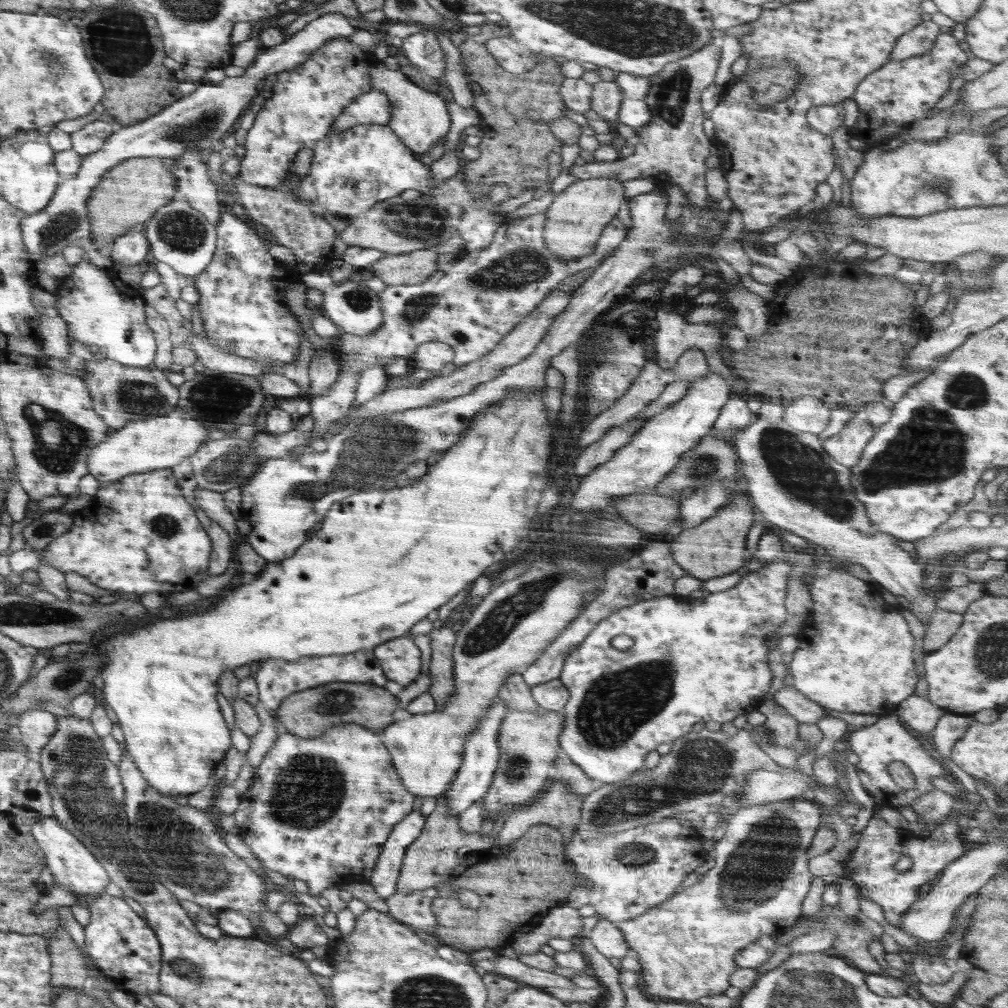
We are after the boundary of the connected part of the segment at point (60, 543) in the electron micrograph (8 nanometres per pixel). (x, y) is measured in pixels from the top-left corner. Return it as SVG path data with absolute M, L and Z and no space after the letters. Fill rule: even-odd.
M160 468L139 475L124 476L114 483L98 487L87 508L74 513L72 525L62 535L56 537L42 553L25 547L8 556L11 572L22 574L28 570L38 570L40 564L48 562L58 572L76 572L90 580L92 584L110 592L134 592L138 596L147 592L178 594L195 590L210 575L208 563L212 554L212 543L208 533L196 518L195 510L184 499L182 489L171 468Z

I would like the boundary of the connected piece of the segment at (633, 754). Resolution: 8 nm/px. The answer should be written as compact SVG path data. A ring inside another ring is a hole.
M774 560L772 563L764 565L758 571L748 573L740 579L740 582L727 590L711 593L706 598L694 599L691 597L680 598L661 597L653 600L636 602L626 608L620 608L618 612L612 613L612 616L600 620L596 628L584 638L582 644L572 650L571 655L566 658L562 672L559 674L561 684L568 689L569 699L564 705L562 713L564 714L564 730L560 734L559 746L562 753L570 757L572 762L580 765L580 768L592 779L596 779L600 784L615 783L620 779L626 779L632 773L643 768L644 759L650 751L662 743L674 742L678 737L688 733L691 727L696 723L714 722L732 723L738 716L748 715L749 712L756 709L756 703L762 700L772 682L772 670L768 667L768 652L772 650L774 644L780 642L778 628L786 622L788 618L785 607L785 597L788 590L788 573L784 562ZM616 636L630 636L632 638L632 647L624 651L612 647L612 638Z

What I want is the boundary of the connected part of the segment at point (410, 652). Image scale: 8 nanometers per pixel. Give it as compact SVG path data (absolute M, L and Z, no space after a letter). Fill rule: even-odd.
M410 634L388 640L372 651L387 678L394 680L403 688L412 684L420 675L420 649L414 644L413 636Z

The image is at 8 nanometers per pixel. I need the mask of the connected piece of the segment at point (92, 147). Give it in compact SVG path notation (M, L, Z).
M94 120L94 122L86 124L82 130L71 134L71 149L82 157L91 155L100 151L100 147L104 146L104 142L107 142L112 134L115 134L112 125L102 122L102 120Z

